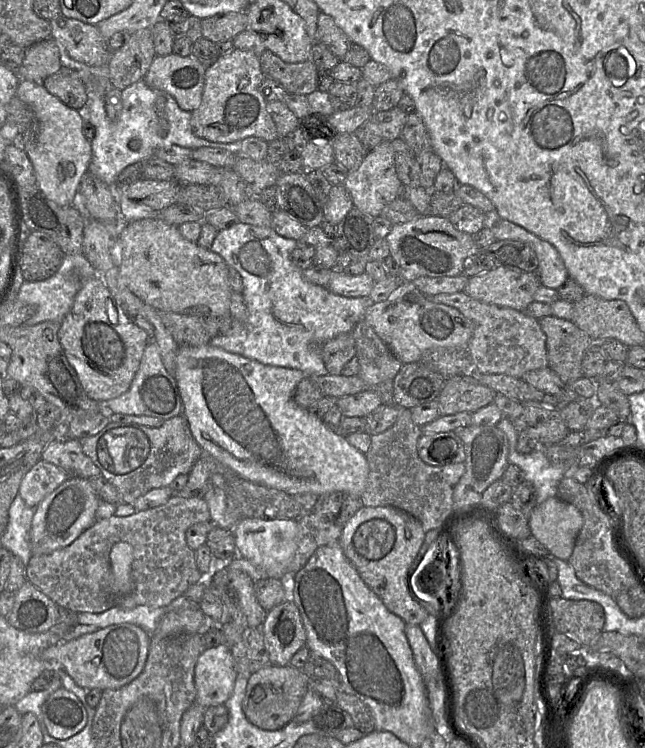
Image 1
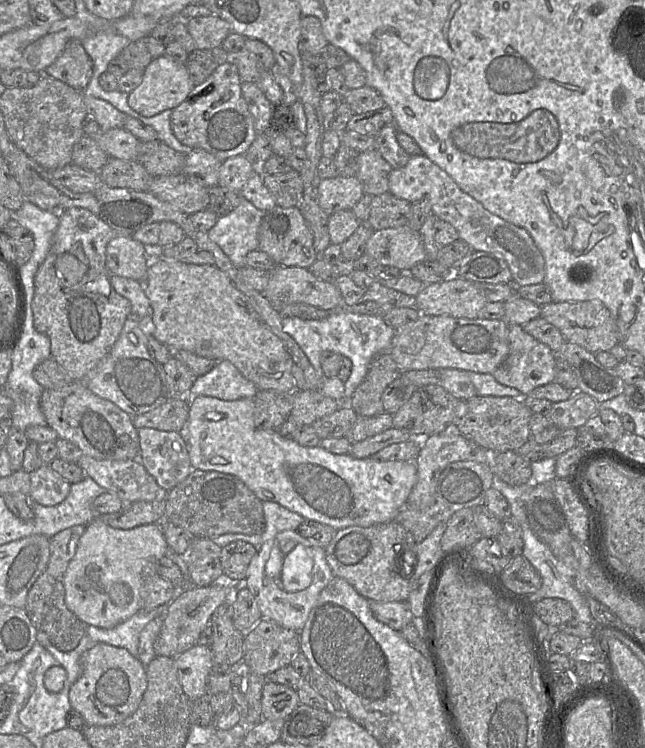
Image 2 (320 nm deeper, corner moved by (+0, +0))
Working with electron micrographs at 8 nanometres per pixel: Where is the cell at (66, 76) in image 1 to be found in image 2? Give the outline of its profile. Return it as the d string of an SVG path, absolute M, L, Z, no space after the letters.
M71 39L60 56L42 74L83 92L92 78L93 62L81 40Z

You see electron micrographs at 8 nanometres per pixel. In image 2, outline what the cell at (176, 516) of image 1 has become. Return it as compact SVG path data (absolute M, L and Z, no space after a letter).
M77 525L63 530L50 539L50 558L46 571L57 580L62 580L73 559L79 539L86 530L85 525Z

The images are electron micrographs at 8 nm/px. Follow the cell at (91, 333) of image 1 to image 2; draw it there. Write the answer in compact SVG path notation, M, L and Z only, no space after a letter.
M69 208L59 212L59 224L49 252L34 277L32 299L33 324L51 343L51 357L75 381L83 381L109 353L117 341L125 321L132 315L130 302L118 294L110 282L105 265L108 243L116 233L92 212L84 208Z

